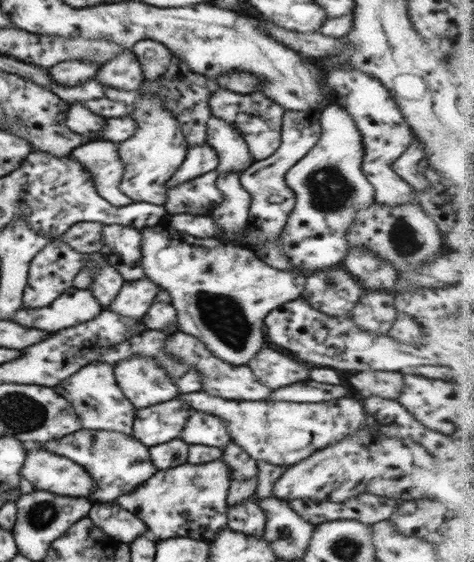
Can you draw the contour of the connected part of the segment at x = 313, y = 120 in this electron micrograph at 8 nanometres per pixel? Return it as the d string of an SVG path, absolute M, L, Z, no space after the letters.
M322 108L305 111L285 111L282 117L281 145L273 155L266 160L253 163L247 170L241 172L240 182L251 196L249 219L246 227L246 247L257 251L257 246L263 240L273 240L281 234L287 223L287 217L295 207L295 194L286 184L285 173L291 170L300 159L303 159L321 137L320 115Z

